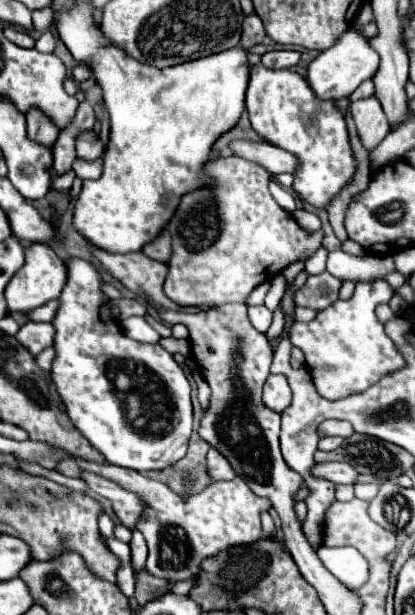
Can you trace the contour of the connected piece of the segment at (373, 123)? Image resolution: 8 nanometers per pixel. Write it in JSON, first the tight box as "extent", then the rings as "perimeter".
{"extent":[351,97,389,151],"perimeter":[[[367,97],[361,101],[351,103],[351,115],[357,127],[357,135],[361,139],[361,145],[367,151],[373,151],[389,133],[387,117],[375,97]]]}

